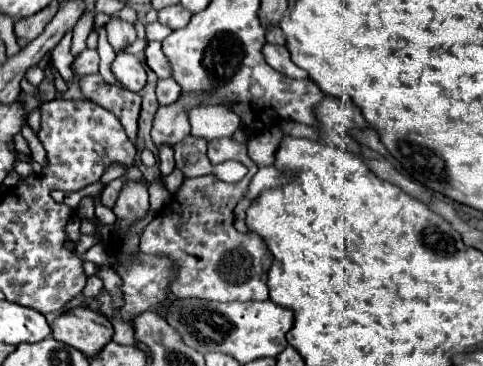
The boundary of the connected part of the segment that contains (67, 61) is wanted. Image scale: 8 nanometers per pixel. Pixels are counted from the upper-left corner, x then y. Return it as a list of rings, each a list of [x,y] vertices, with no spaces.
[[[68,32],[64,36],[64,40],[54,48],[52,52],[52,58],[54,58],[54,66],[60,70],[60,76],[64,78],[66,83],[70,83],[74,80],[72,70],[70,70],[70,64],[72,64],[72,54],[70,54],[70,40],[72,40],[72,34]]]

